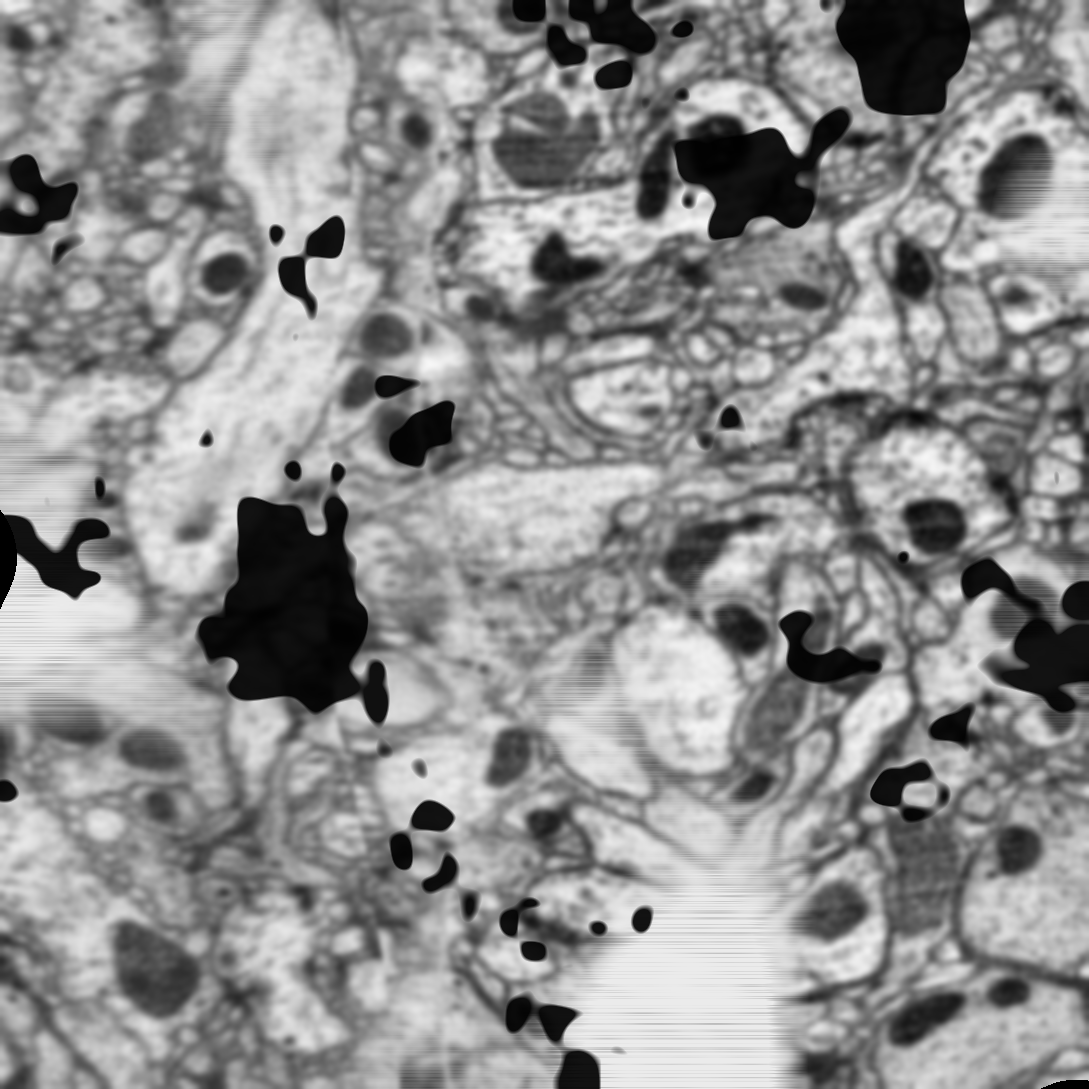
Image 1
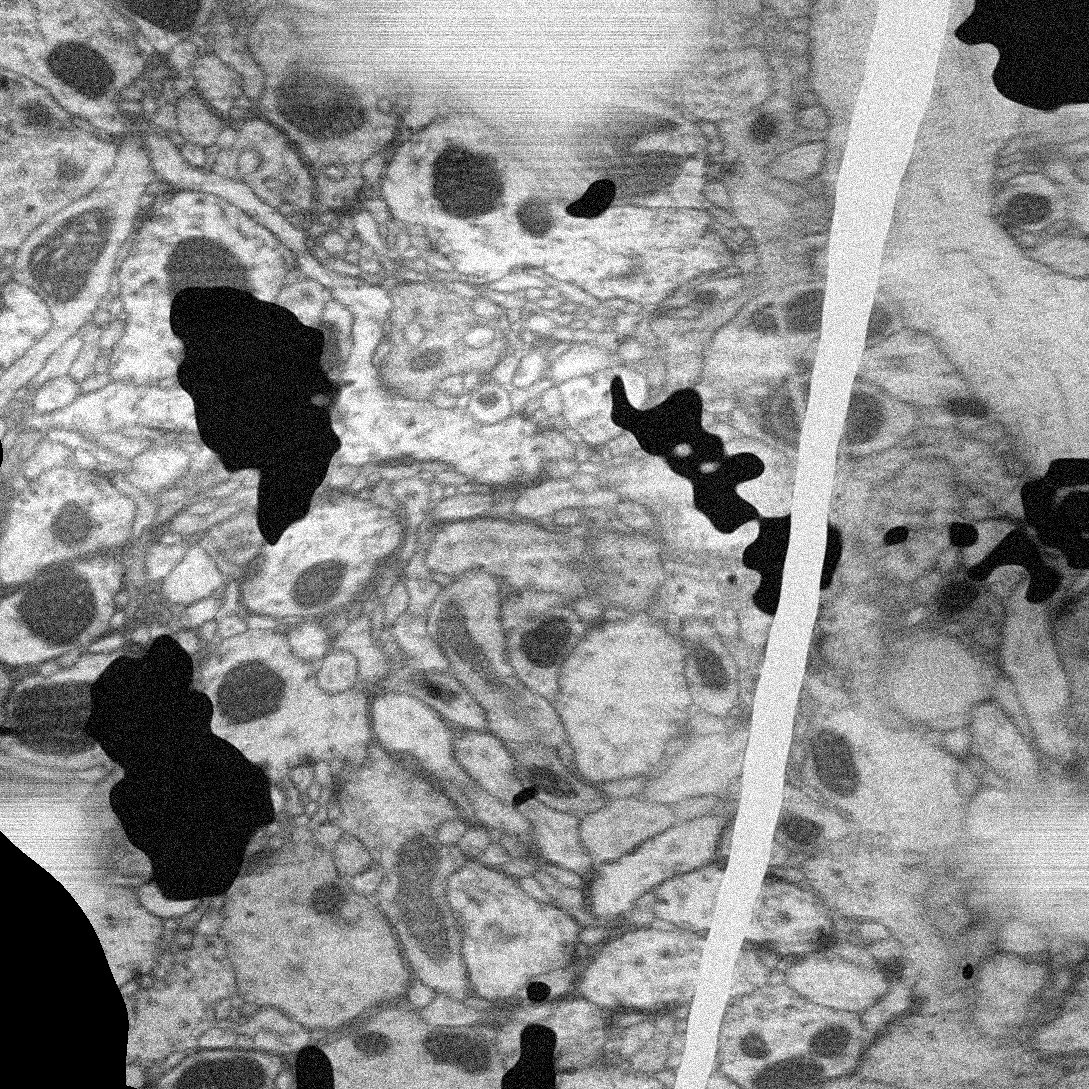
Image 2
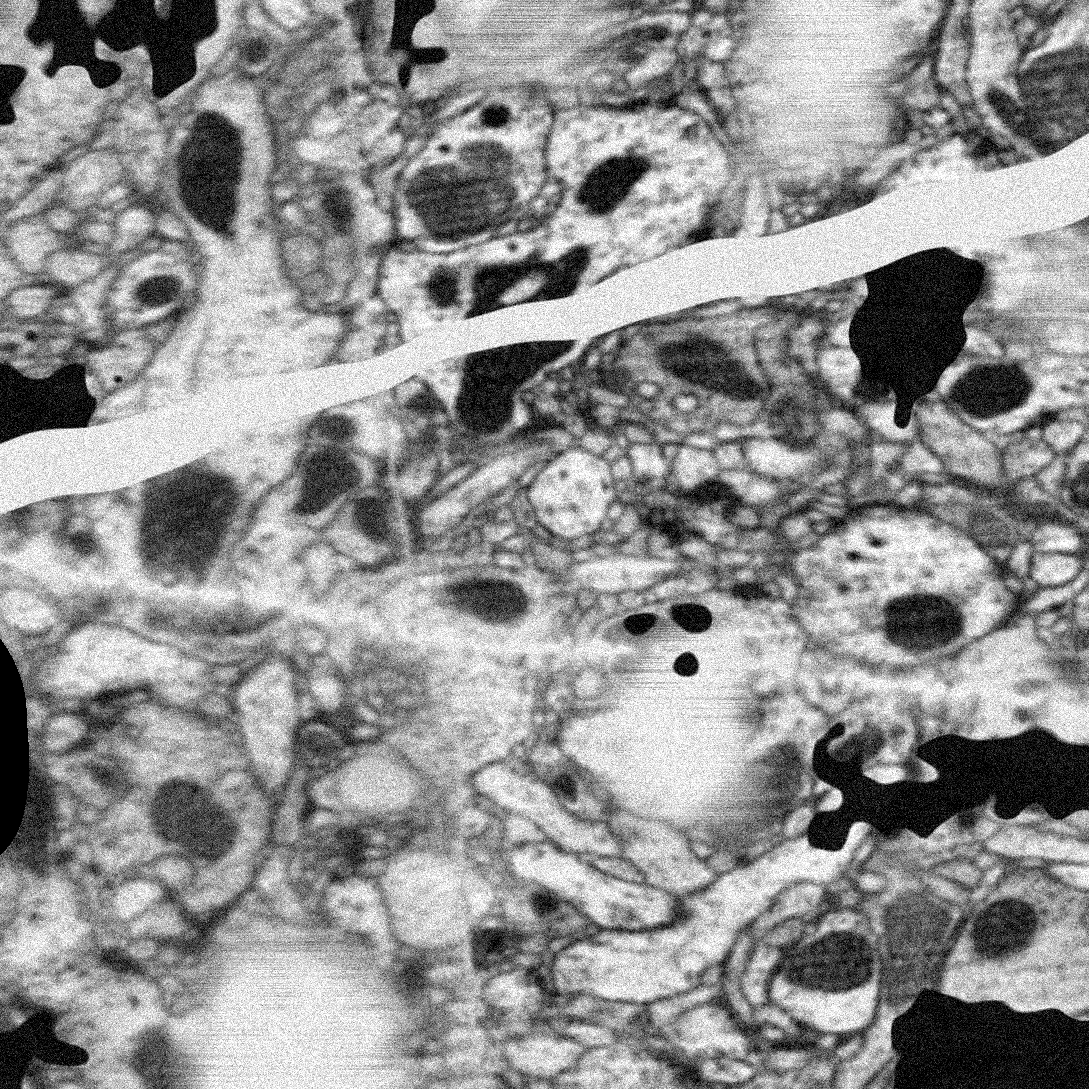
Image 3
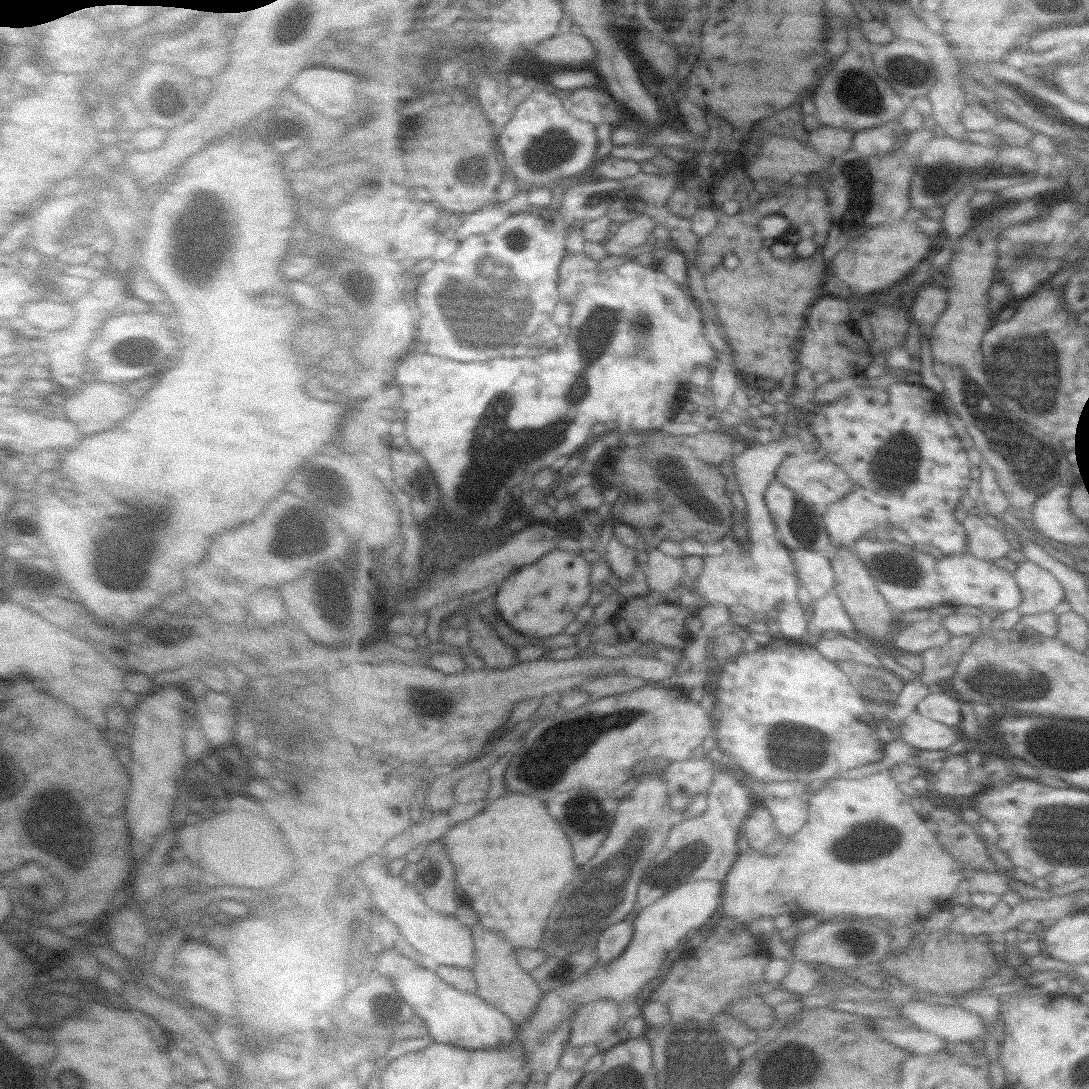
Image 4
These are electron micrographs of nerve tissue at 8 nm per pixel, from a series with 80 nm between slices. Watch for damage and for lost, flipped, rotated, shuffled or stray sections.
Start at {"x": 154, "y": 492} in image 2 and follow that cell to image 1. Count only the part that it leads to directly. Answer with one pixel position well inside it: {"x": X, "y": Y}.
{"x": 1056, "y": 361}

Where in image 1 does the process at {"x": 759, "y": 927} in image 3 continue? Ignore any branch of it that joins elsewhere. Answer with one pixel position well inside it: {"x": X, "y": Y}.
{"x": 796, "y": 841}

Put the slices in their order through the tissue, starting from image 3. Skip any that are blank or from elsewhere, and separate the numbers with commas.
3, 4, 1, 2

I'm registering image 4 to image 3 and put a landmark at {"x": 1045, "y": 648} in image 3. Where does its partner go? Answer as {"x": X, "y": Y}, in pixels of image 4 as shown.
{"x": 901, "y": 801}

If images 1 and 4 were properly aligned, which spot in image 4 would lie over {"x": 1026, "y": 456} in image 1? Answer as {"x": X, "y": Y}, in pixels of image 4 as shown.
{"x": 901, "y": 706}

